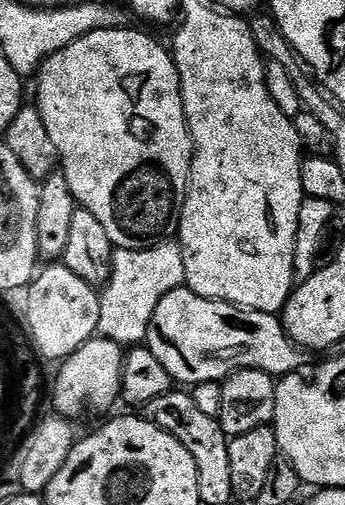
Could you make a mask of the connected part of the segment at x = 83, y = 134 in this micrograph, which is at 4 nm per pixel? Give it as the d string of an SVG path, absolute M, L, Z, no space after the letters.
M139 28L129 30L94 30L89 36L81 36L69 48L61 52L53 52L39 67L39 102L37 108L45 120L45 128L49 128L49 140L57 148L61 159L61 172L66 175L76 203L82 209L91 210L101 224L105 224L105 232L109 232L109 240L121 250L144 250L164 240L171 240L179 233L181 216L187 199L187 189L191 183L191 160L193 147L191 130L187 127L187 117L183 107L183 89L179 83L179 73L170 49L167 50L155 38L142 34Z

